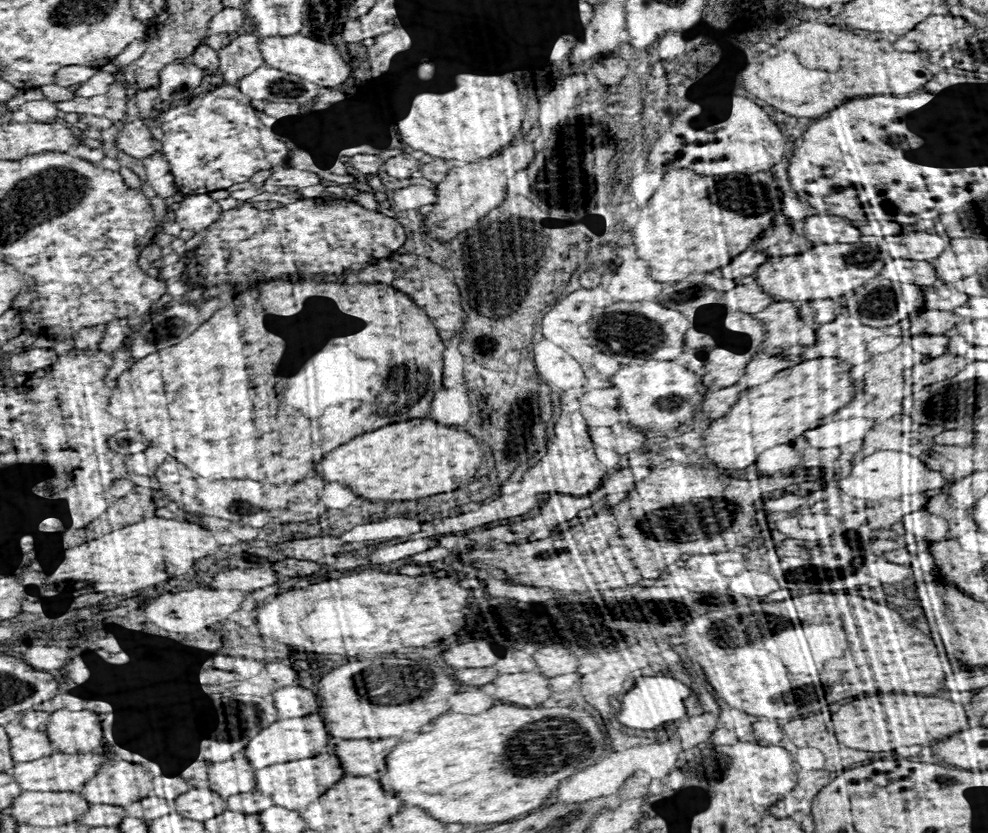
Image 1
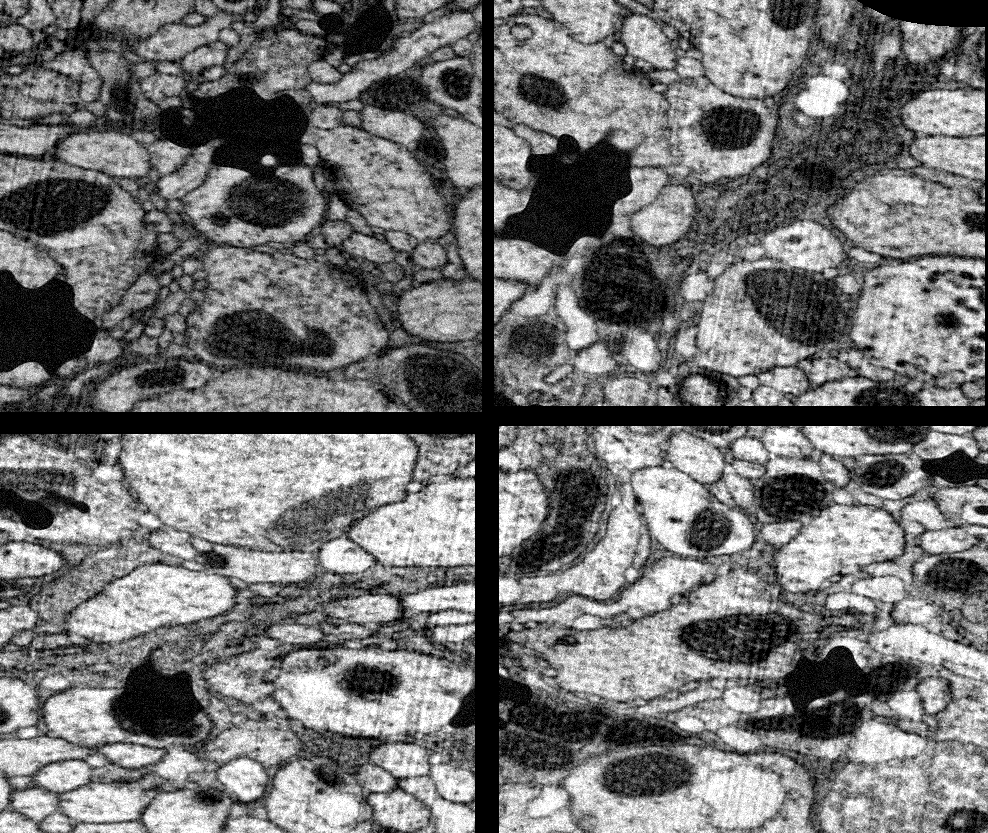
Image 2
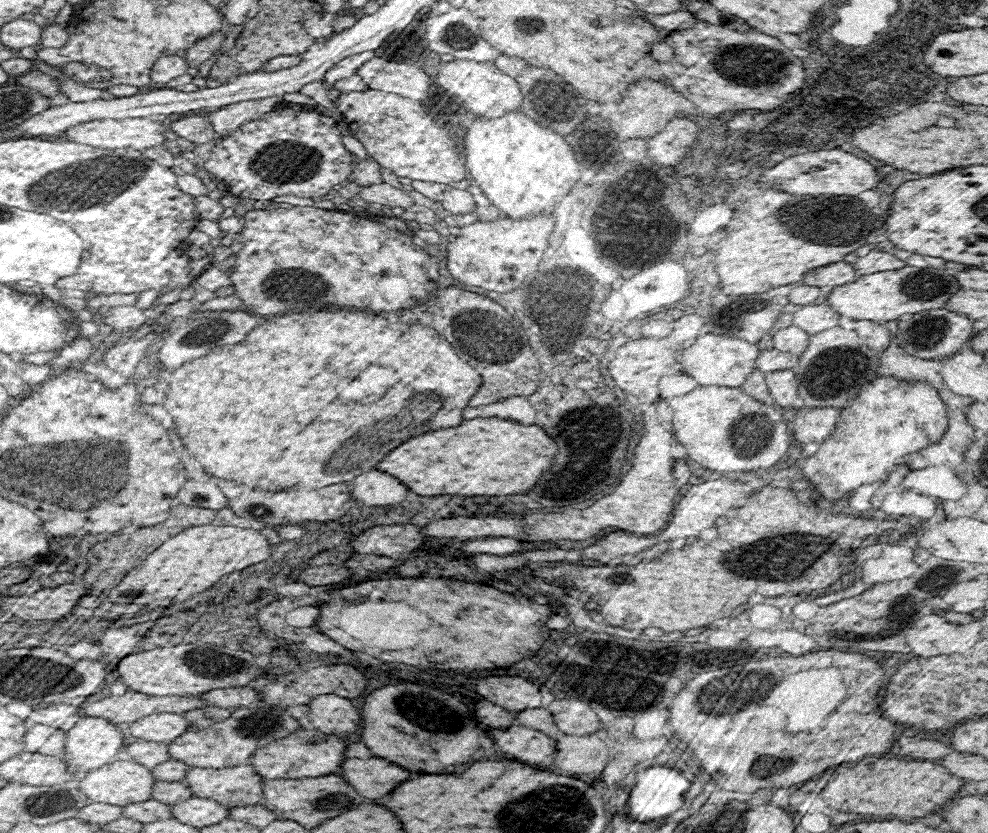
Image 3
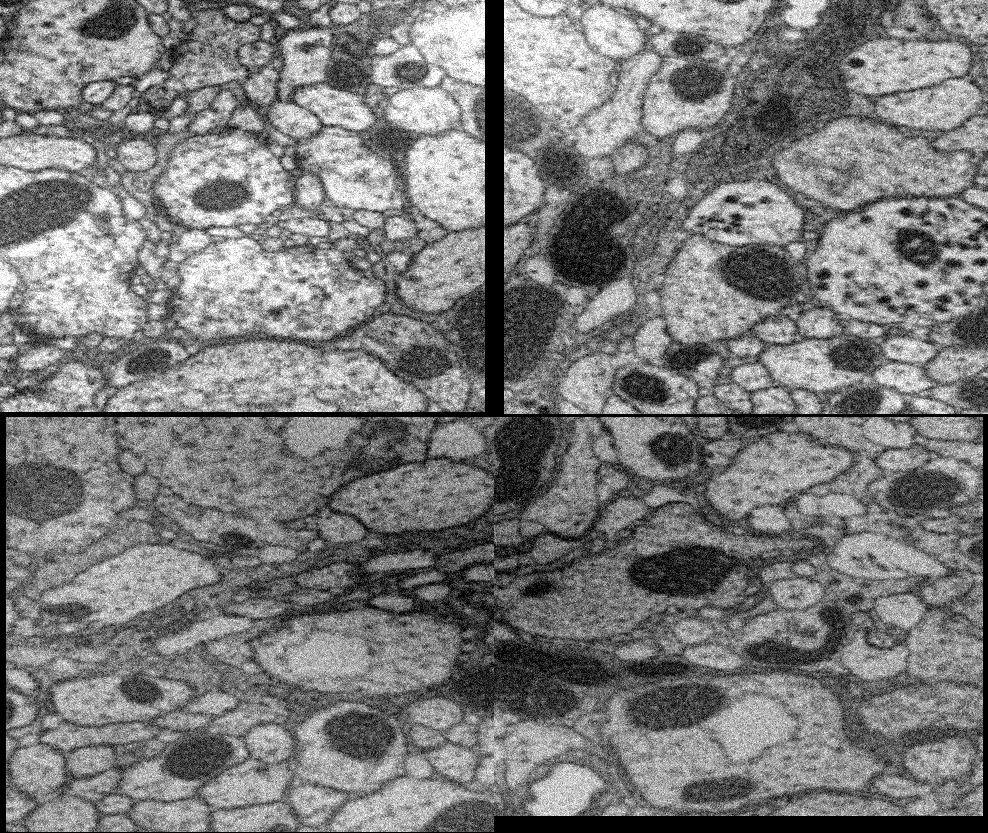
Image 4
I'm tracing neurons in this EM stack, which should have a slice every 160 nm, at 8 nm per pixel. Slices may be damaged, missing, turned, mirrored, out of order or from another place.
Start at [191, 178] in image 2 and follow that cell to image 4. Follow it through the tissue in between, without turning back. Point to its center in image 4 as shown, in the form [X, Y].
[217, 117]

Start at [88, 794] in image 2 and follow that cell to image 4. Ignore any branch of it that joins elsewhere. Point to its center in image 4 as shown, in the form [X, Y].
[185, 767]

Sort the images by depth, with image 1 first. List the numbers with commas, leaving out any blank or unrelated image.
1, 4, 3, 2

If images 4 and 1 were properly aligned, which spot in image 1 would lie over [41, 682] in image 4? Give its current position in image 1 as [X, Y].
[63, 658]

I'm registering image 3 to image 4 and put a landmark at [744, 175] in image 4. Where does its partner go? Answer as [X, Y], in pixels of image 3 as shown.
[808, 143]

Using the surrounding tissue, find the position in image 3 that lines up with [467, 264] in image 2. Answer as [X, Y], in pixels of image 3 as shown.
[490, 215]

